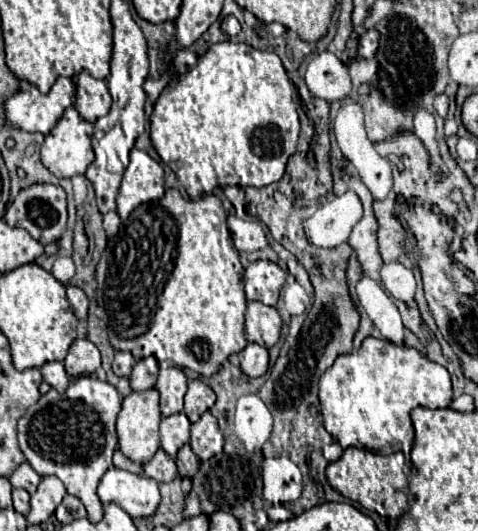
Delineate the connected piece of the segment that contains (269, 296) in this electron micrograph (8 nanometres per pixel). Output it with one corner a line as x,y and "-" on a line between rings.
255,261
245,269
245,295
249,301
277,305
279,291
285,283
285,271
271,261

